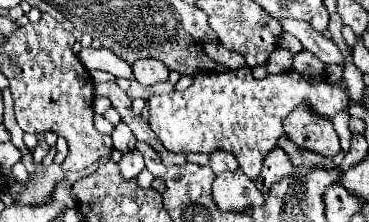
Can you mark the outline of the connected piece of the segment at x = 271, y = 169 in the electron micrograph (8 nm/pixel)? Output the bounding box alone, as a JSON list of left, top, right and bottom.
[256,147,292,195]

